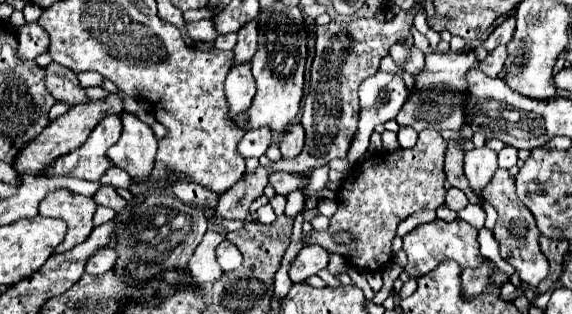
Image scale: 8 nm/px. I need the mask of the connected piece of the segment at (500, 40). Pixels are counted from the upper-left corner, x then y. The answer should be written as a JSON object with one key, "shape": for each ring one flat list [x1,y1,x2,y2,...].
{"shape":[[510,16,508,20,504,20,504,22,486,38,484,46,486,46,488,50,494,50,494,48,500,46,500,44,508,44,508,42,512,40,514,28,516,28,516,20,514,20,514,16]]}

